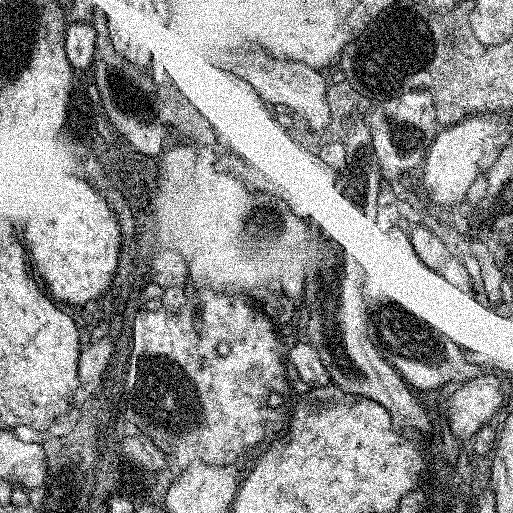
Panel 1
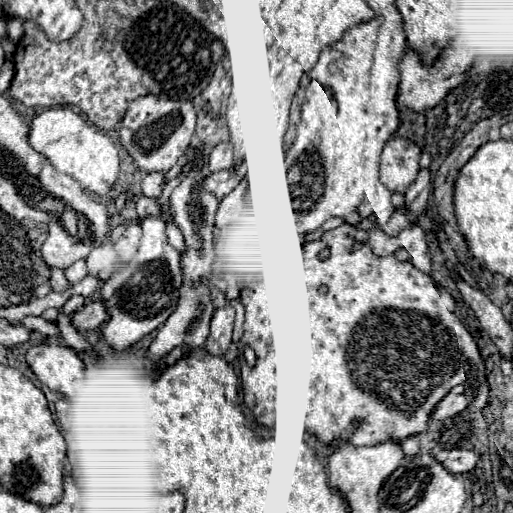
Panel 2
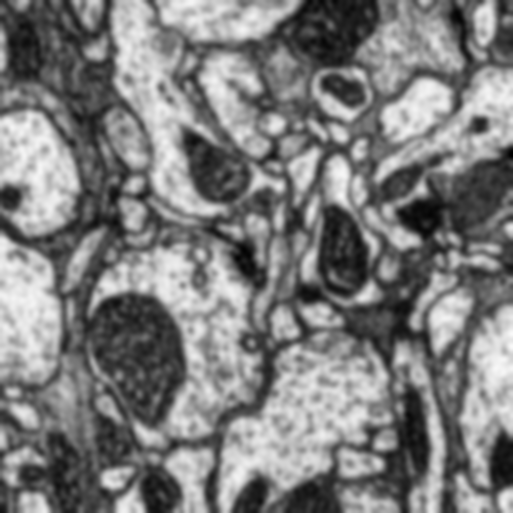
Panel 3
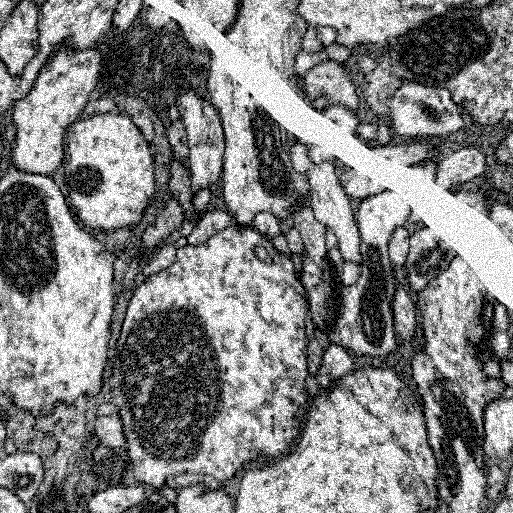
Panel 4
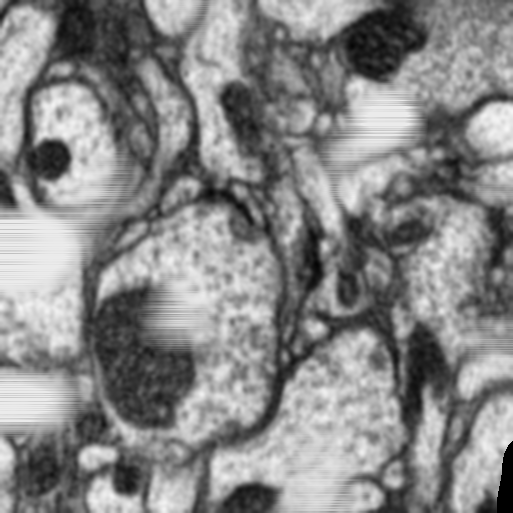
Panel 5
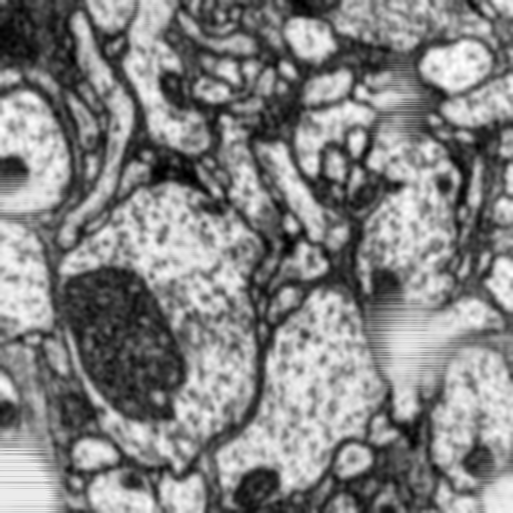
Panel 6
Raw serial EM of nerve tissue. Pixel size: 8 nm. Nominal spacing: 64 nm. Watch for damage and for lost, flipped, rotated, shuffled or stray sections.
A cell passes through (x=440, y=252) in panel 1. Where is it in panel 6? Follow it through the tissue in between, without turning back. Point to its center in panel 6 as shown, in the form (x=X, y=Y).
(x=335, y=166)

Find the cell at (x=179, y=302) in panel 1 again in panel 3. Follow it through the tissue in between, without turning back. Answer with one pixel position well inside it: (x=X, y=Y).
(x=141, y=242)

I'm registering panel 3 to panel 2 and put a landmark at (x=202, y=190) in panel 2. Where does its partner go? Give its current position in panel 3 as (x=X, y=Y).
(x=296, y=150)

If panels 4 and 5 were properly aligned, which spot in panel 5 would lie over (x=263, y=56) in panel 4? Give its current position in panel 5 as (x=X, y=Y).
(x=221, y=55)

